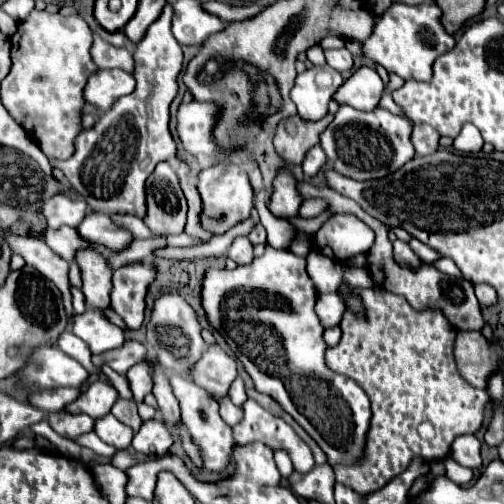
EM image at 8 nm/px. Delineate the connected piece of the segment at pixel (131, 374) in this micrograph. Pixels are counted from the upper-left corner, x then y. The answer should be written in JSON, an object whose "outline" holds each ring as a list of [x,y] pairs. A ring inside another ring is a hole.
{"outline":[[[139,364],[137,368],[131,368],[127,372],[127,380],[129,380],[129,388],[133,392],[133,398],[137,404],[143,402],[143,398],[151,392],[153,384],[149,380],[149,368],[145,368],[145,364]]]}

